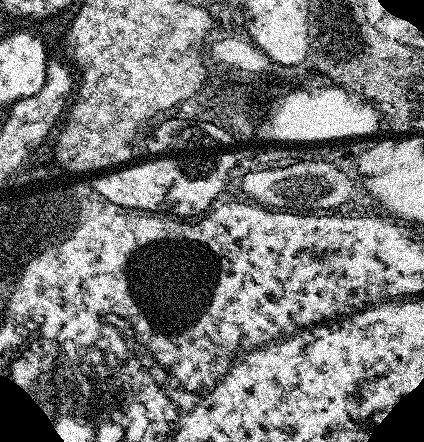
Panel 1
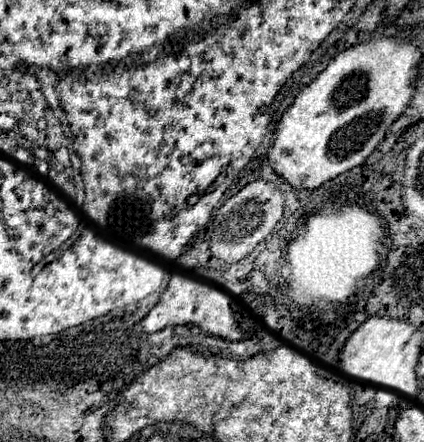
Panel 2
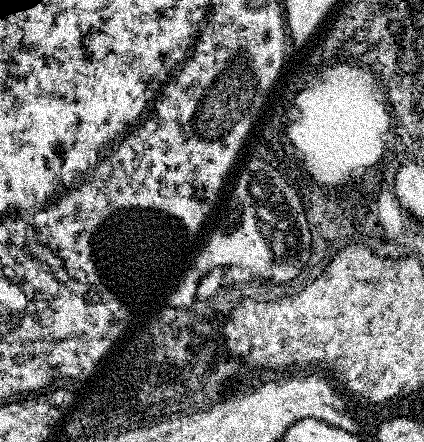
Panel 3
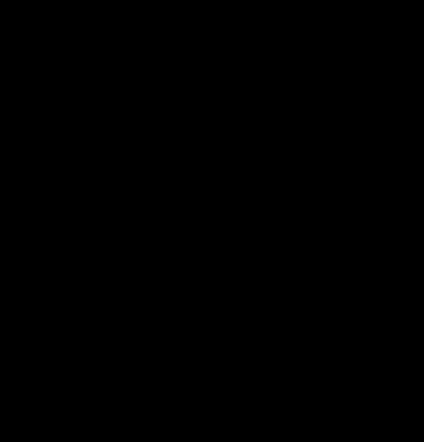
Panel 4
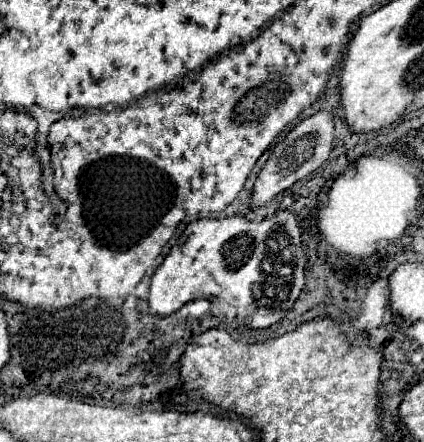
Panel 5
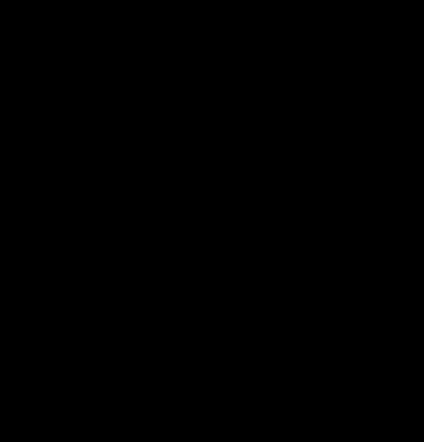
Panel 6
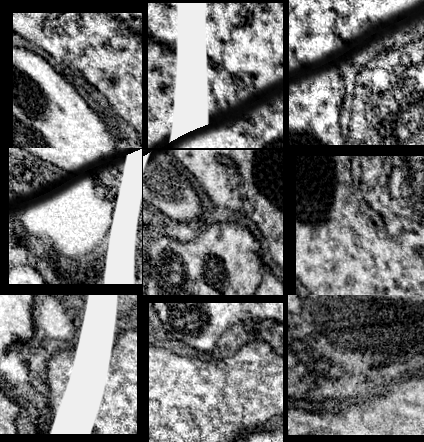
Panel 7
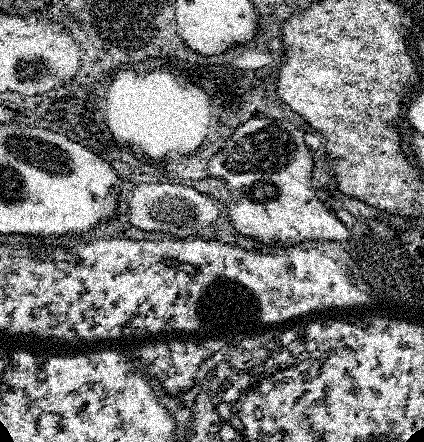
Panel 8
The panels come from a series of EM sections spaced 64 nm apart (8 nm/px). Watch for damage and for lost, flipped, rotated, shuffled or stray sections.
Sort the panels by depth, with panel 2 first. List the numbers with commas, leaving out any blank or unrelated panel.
2, 8, 7, 1, 5, 3

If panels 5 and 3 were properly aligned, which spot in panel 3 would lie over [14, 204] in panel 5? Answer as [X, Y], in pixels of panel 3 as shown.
[44, 301]

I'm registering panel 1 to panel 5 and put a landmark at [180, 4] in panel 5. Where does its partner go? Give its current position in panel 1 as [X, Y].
[353, 376]

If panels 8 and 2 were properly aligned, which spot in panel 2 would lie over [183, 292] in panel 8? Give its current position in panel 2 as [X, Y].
[173, 186]

